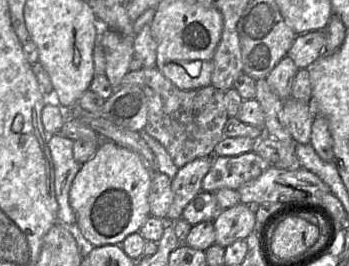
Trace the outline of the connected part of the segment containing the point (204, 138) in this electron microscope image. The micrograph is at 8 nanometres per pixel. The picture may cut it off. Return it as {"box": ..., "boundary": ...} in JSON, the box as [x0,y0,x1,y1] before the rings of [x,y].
{"box":[119,66,229,168],"boundary":[[[156,66],[127,72],[119,87],[126,85],[137,85],[144,91],[148,101],[144,130],[164,146],[177,167],[181,168],[197,158],[214,156],[214,148],[224,138],[224,126],[229,118],[224,91],[211,84],[180,90]]]}

